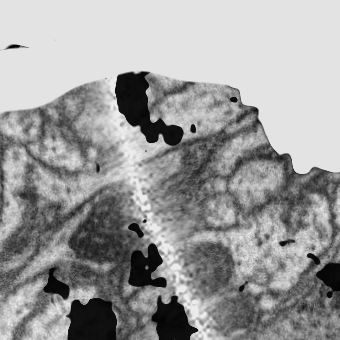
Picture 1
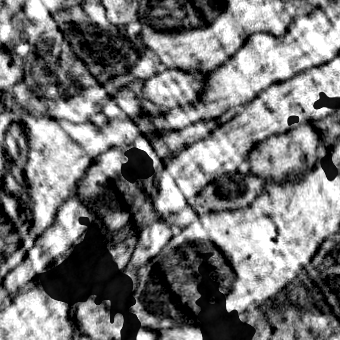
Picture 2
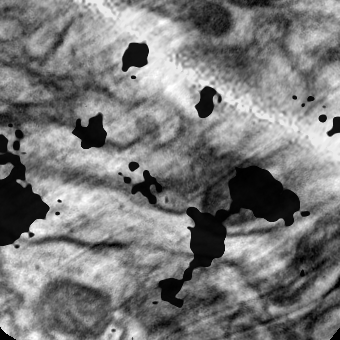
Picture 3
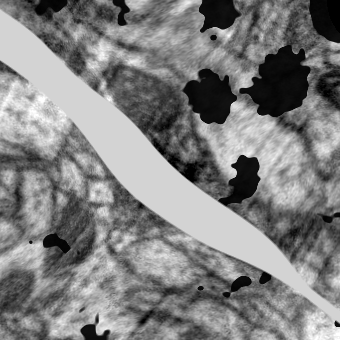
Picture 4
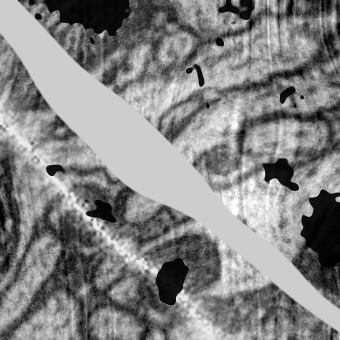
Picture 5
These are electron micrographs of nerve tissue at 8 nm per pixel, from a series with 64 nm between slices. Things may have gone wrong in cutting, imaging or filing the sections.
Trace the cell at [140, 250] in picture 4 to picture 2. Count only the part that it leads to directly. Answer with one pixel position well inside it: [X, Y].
[278, 158]

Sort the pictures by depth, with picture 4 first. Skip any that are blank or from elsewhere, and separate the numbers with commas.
4, 1, 3, 5, 2

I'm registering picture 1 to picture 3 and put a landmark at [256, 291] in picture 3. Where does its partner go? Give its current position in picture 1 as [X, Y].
[46, 158]

